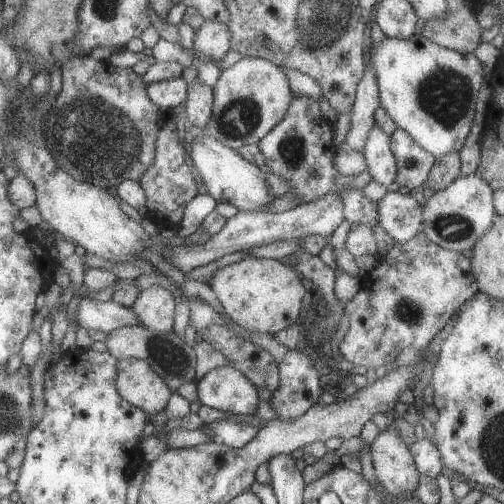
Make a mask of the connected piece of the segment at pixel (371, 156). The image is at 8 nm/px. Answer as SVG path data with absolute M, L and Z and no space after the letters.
M373 120L371 130L367 132L362 154L367 173L373 181L388 187L396 176L396 161L390 150L390 136L385 134Z

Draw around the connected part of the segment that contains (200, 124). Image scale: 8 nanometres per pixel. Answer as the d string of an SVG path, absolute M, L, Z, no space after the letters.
M197 78L191 80L187 84L187 98L184 107L187 115L186 122L190 126L205 129L209 118L211 118L212 105L212 88L201 84Z

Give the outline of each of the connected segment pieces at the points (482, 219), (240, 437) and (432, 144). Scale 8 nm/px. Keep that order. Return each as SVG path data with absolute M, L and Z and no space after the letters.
M475 174L455 178L443 190L435 192L429 200L425 200L421 210L423 218L420 233L445 251L457 253L471 250L473 244L489 230L489 226L492 226L493 218L496 216L493 190Z
M226 419L213 420L213 422L204 424L204 426L213 432L212 436L217 438L218 442L231 449L241 449L258 432L253 424L249 424L242 419L239 419L237 423Z
M419 31L407 40L386 37L372 46L369 59L375 70L373 76L377 80L381 109L387 112L395 126L407 132L417 146L434 158L451 152L459 153L472 126L477 95L485 79L479 60L472 53L461 54L433 44Z

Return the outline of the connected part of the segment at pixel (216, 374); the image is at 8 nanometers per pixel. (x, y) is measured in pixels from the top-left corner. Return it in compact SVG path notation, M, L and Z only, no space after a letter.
M232 366L215 367L195 382L201 405L243 416L253 416L258 401L257 388Z

